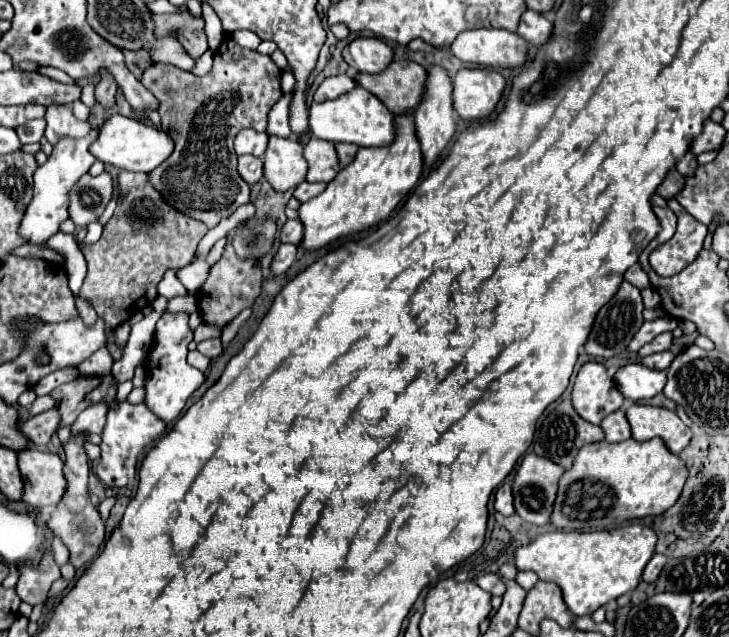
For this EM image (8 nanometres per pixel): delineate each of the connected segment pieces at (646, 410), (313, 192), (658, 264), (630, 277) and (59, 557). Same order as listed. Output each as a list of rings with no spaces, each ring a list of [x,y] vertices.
[[[630,405],[626,409],[626,417],[632,425],[632,437],[636,441],[648,441],[652,437],[664,439],[666,447],[672,453],[680,453],[692,439],[692,429],[680,421],[674,411],[664,407],[648,407],[648,405]]]
[[[302,181],[302,183],[294,189],[294,197],[296,197],[300,203],[304,203],[304,201],[320,195],[324,189],[326,189],[324,183],[308,183],[308,181]]]
[[[668,199],[668,207],[678,215],[678,229],[670,241],[658,245],[650,253],[650,267],[660,277],[680,273],[692,259],[696,259],[708,231],[708,227],[696,221],[676,199]]]
[[[640,263],[632,265],[632,267],[630,267],[630,269],[624,273],[624,279],[626,279],[628,283],[632,283],[634,287],[638,287],[638,289],[646,289],[646,287],[650,285],[650,281],[648,281],[648,275],[642,271]]]
[[[54,535],[54,539],[52,539],[52,551],[54,551],[54,555],[56,555],[56,563],[58,563],[58,565],[64,565],[64,563],[68,561],[68,557],[70,557],[66,545],[64,545],[64,543],[60,541],[60,537],[56,537],[56,535]]]

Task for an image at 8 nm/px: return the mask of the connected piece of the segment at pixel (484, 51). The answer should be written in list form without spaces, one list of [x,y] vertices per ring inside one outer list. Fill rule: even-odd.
[[[472,29],[460,33],[450,45],[452,53],[464,61],[494,69],[516,69],[526,63],[528,43],[518,35],[504,29]]]

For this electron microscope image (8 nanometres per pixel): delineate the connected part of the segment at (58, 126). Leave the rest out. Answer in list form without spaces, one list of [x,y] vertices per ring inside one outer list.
[[[50,105],[46,113],[46,123],[46,139],[50,141],[50,145],[56,145],[62,137],[80,139],[90,133],[90,125],[80,123],[64,105]]]

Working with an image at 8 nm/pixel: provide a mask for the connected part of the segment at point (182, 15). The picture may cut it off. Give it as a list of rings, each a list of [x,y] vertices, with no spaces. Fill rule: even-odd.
[[[178,11],[178,13],[172,13],[168,27],[176,29],[176,37],[182,39],[180,43],[190,57],[198,59],[202,53],[208,51],[208,39],[204,33],[202,17],[194,17],[190,11]]]

